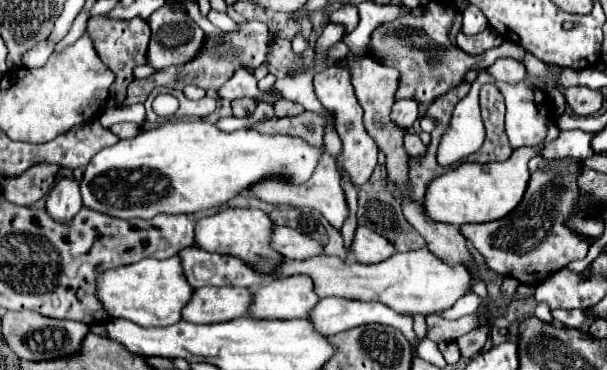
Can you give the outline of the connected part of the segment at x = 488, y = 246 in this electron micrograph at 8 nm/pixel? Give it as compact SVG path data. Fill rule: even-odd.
M555 160L555 166L563 172L561 176L551 176L541 170L531 176L523 202L519 204L519 208L515 208L515 212L511 212L511 216L487 224L459 226L459 232L475 246L475 250L485 258L487 266L493 272L515 278L521 284L539 286L553 272L561 270L567 262L587 256L589 244L563 224L563 220L571 214L585 216L577 214L575 208L571 208L571 204L575 204L575 196L579 196L579 188L575 188L579 170L575 164L567 164L561 160Z

